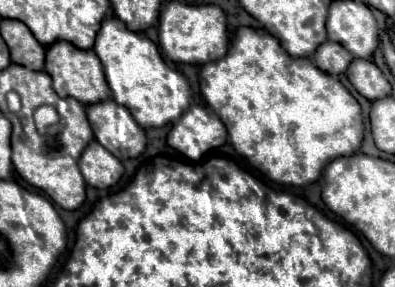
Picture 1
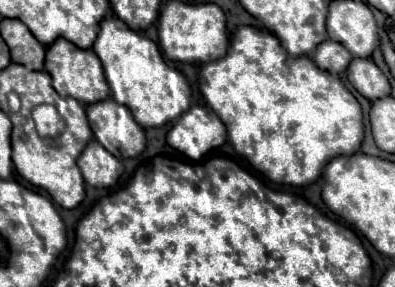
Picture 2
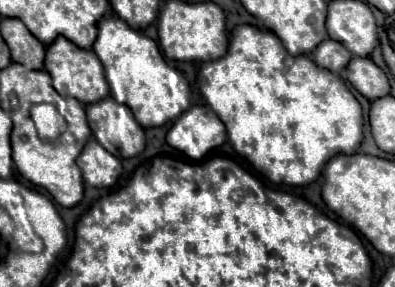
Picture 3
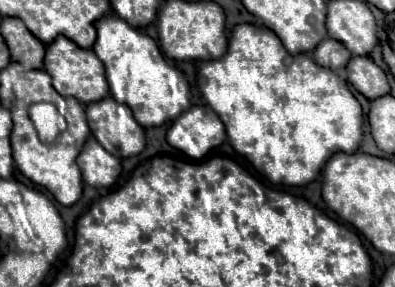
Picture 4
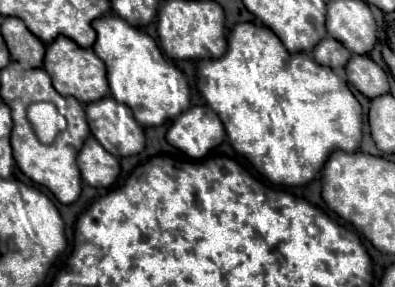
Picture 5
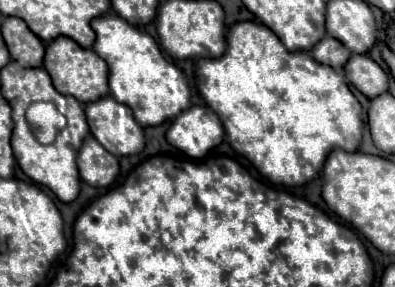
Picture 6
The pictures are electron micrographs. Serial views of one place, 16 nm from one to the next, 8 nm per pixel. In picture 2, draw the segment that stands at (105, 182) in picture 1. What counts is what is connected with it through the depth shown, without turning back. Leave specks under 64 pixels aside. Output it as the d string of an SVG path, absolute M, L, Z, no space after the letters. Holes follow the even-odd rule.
M90 140L78 158L78 166L86 184L94 188L110 188L124 172L120 160L104 150L96 140Z

